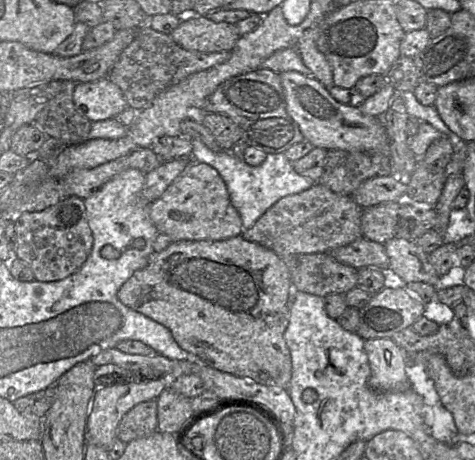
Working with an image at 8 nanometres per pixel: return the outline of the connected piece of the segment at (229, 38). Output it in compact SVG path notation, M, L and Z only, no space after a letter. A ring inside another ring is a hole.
M200 15L180 22L170 37L186 50L219 52L231 51L241 35L235 24L214 22Z

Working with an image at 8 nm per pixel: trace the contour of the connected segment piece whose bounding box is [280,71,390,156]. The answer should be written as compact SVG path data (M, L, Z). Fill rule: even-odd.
M296 71L280 74L286 102L286 110L298 124L305 140L314 147L326 150L340 149L380 153L389 156L390 145L386 128L380 117L362 113L358 106L349 106L335 100L329 89L318 80Z

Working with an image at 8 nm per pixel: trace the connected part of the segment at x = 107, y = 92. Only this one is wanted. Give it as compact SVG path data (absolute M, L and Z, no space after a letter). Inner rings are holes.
M108 78L76 83L73 101L91 122L117 118L128 107L121 89Z

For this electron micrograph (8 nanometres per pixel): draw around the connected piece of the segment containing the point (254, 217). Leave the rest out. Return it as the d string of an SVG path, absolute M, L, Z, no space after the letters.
M198 139L191 141L193 152L190 160L208 164L218 171L227 186L231 203L240 215L244 230L253 227L281 198L304 191L316 183L311 178L298 174L285 153L269 153L261 165L250 166L244 159L234 157L229 151L214 152Z

